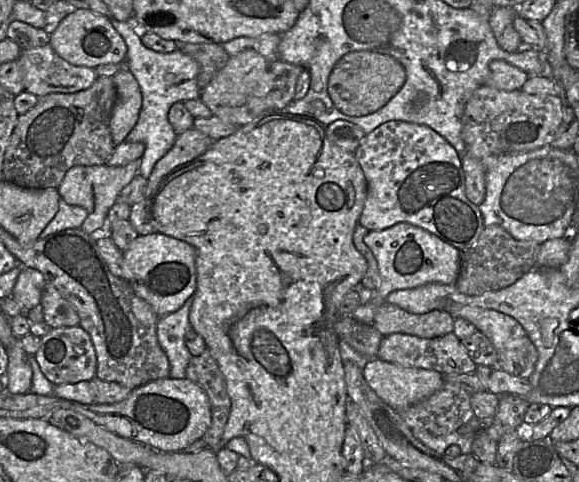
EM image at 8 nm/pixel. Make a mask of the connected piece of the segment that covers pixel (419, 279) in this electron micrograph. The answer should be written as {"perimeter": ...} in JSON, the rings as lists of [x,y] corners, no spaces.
{"perimeter":[[[399,222],[382,230],[369,230],[364,242],[377,259],[380,284],[374,290],[372,299],[359,305],[351,313],[360,322],[373,324],[377,308],[392,291],[415,288],[427,283],[456,284],[462,252],[427,230],[407,222]]]}

